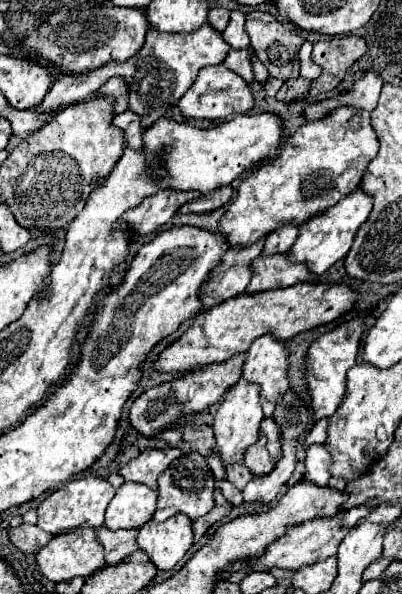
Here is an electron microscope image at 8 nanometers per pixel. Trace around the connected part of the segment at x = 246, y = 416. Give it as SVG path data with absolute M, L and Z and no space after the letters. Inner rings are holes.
M240 378L226 392L224 400L220 402L220 406L216 410L214 424L212 424L222 462L228 462L228 464L242 462L246 448L258 440L262 420L264 420L264 414L262 414L262 406L260 406L260 386L256 386L254 382L244 382L244 378Z

